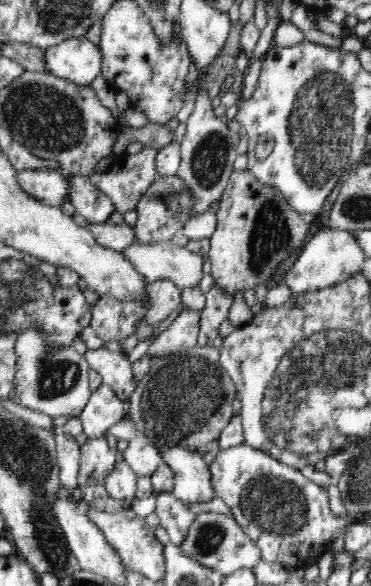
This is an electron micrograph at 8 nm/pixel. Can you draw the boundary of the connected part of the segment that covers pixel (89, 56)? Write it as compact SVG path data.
M86 37L68 38L45 50L45 71L80 87L88 87L101 72L98 44Z

